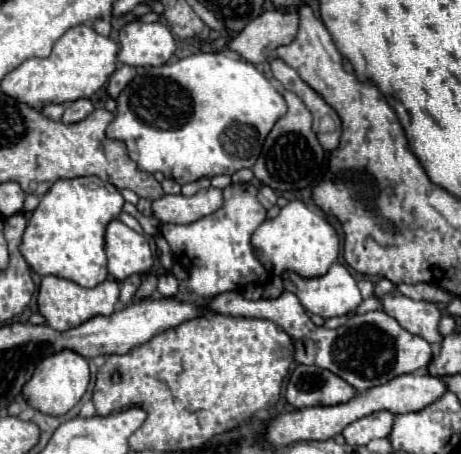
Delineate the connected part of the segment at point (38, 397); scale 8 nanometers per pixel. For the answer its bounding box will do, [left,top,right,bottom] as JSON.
[22,349,90,415]

